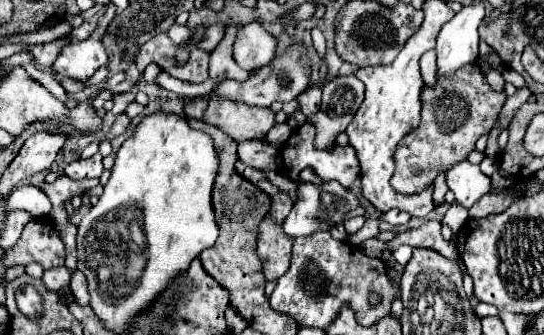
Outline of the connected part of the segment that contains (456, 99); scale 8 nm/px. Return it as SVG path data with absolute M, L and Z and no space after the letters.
M466 66L460 74L450 78L438 76L436 88L422 90L420 126L400 142L394 154L396 172L392 176L392 186L404 194L416 194L428 186L436 174L442 174L454 164L466 160L474 150L476 140L492 130L504 102L506 94L494 92L476 66Z

